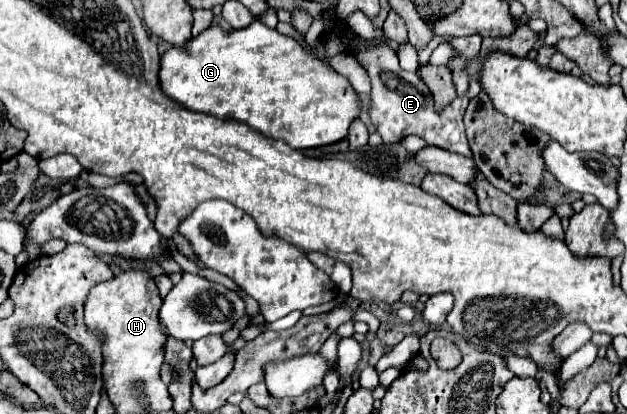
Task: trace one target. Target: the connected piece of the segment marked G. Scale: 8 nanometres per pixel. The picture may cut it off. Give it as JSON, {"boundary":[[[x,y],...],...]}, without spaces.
{"boundary":[[[253,20],[253,24],[243,30],[223,30],[219,26],[211,26],[199,36],[191,38],[185,50],[171,46],[161,56],[159,80],[163,92],[185,108],[245,122],[265,136],[285,140],[287,144],[291,144],[291,148],[297,150],[345,140],[349,136],[351,122],[357,120],[361,112],[359,96],[345,76],[303,50],[295,38],[283,36],[277,30],[267,28],[259,20]]]}

